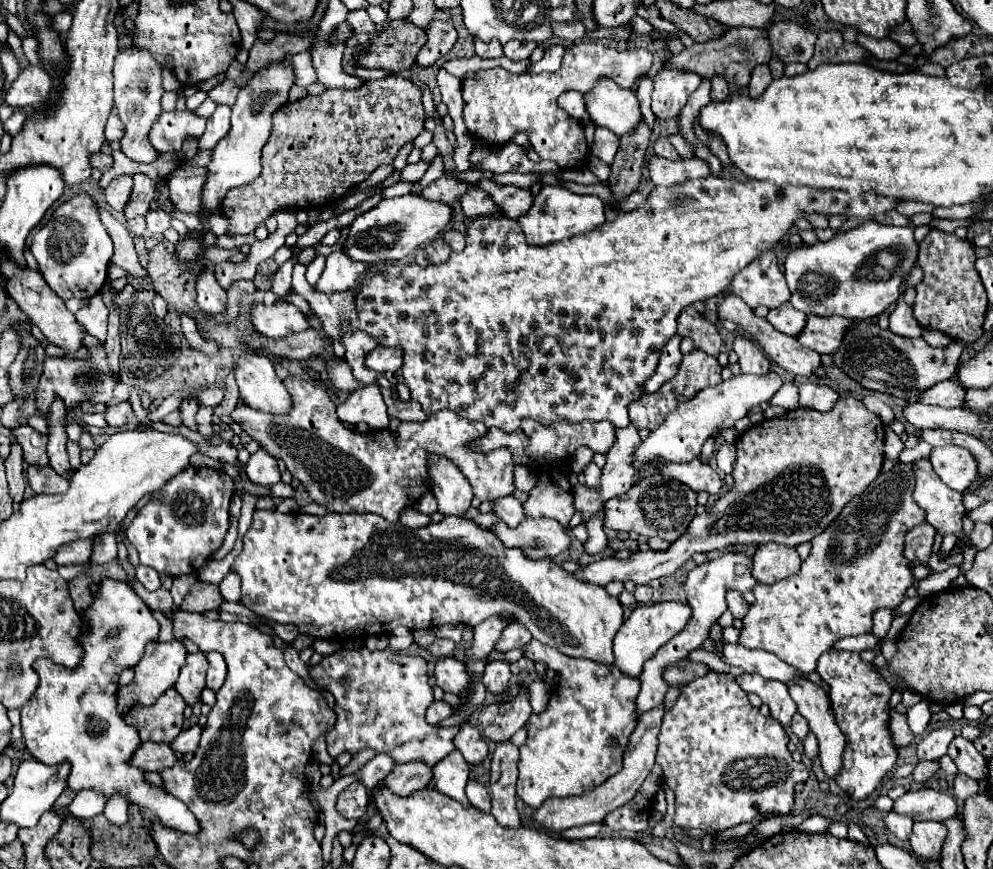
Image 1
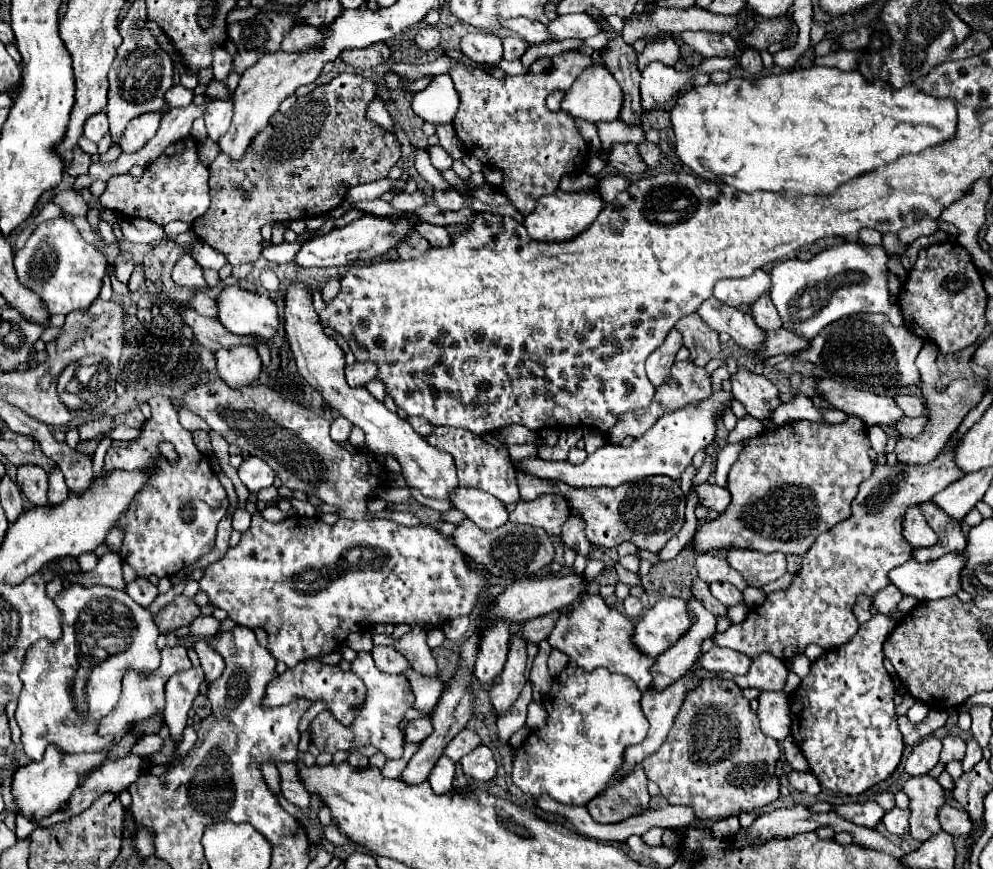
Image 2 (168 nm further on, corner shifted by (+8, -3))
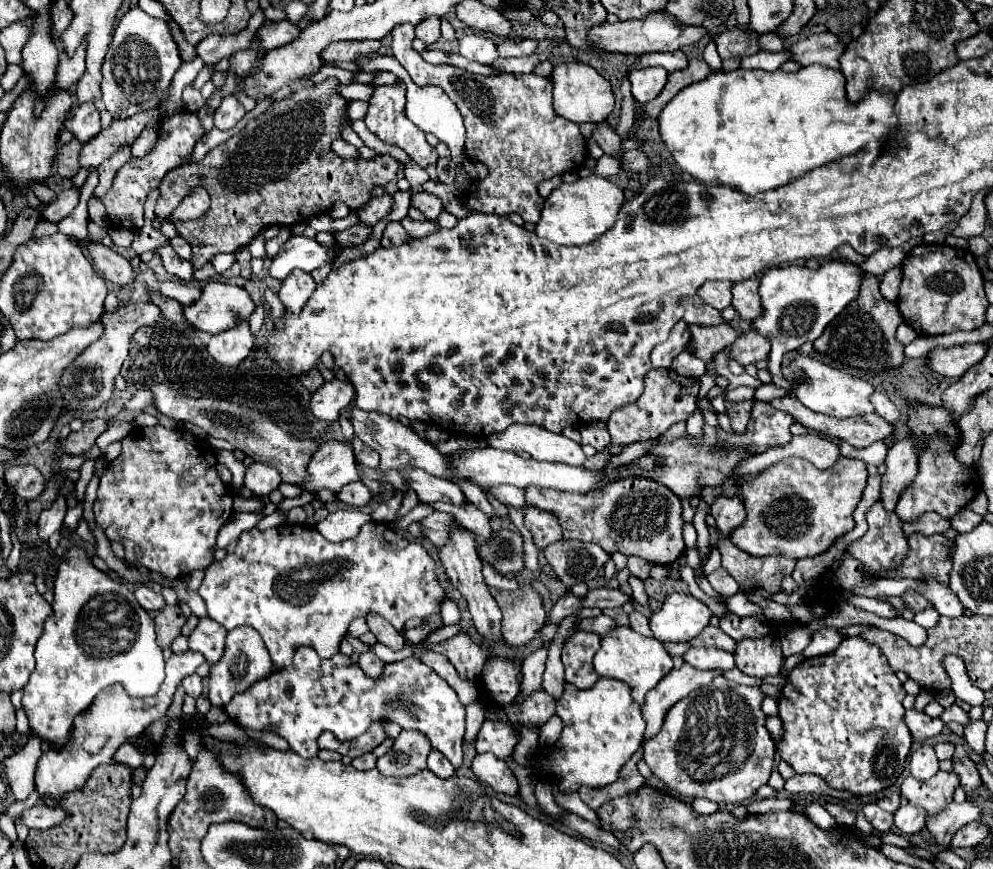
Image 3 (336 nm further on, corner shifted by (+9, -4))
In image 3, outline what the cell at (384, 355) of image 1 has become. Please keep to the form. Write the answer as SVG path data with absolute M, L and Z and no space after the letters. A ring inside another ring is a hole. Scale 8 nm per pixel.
M326 381L310 399L310 411L318 421L334 423L338 421L340 409L344 409L354 397L354 387L350 381Z

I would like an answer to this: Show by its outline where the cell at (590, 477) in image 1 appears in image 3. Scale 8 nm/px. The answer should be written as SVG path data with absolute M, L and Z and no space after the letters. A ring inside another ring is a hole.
M510 425L502 433L490 435L488 445L502 451L524 451L536 461L566 463L574 467L580 467L586 461L586 455L576 441L550 433L538 425Z

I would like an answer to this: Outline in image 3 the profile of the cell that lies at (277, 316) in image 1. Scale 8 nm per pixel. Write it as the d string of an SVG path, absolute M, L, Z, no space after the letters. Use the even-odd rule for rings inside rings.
M210 281L202 287L200 297L182 311L192 327L214 335L234 327L238 319L248 319L254 303L244 287Z

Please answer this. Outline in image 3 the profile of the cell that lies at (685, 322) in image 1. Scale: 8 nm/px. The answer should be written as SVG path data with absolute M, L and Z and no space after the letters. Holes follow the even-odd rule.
M728 323L712 325L712 327L690 325L690 333L692 333L694 347L696 347L696 357L700 357L704 363L710 363L714 353L732 345L738 337L736 331Z

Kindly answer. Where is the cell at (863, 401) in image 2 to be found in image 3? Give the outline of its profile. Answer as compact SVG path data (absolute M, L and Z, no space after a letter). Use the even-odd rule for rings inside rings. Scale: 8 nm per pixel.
M796 355L788 367L782 365L784 379L792 385L792 397L796 397L806 409L830 417L858 417L866 413L874 413L874 407L870 403L870 393L874 387L854 375L848 375L840 369L834 369L810 355Z

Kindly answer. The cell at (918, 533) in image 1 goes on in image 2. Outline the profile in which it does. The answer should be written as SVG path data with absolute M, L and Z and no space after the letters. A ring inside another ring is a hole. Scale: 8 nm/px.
M919 506L907 510L903 518L903 536L913 550L935 544L935 532L931 532L931 526L927 526L927 520L919 512Z

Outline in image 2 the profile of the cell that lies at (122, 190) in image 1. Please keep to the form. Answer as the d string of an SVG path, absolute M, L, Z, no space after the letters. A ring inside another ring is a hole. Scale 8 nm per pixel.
M185 138L165 148L165 152L145 168L141 178L123 174L121 178L115 176L107 180L107 188L99 196L99 202L121 216L149 218L159 226L165 226L171 220L193 224L209 208L207 178L209 170L199 162L193 138Z

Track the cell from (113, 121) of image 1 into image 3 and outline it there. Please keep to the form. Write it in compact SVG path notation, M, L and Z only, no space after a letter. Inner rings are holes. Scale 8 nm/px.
M72 103L70 115L66 117L64 125L70 129L70 133L80 143L86 143L102 129L100 127L100 111L96 109L94 103L86 103L86 105Z

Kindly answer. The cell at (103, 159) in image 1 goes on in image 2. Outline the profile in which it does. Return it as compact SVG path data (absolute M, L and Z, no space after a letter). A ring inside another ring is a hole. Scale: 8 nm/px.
M75 148L73 150L73 162L69 166L69 174L77 178L89 170L89 164L91 164L91 156L85 154L81 148Z

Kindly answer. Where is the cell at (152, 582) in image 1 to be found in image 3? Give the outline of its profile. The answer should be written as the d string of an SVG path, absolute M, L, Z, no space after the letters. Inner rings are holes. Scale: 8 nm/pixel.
M142 585L142 587L138 587L136 589L136 599L138 599L138 603L146 609L146 611L154 611L154 609L162 609L164 605L166 605L166 601L164 601L164 597L160 595L160 593L154 593L152 589L148 589L146 585Z

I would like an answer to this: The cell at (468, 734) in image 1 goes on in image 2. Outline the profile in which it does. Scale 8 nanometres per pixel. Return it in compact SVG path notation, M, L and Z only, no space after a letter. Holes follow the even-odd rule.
M481 744L479 748L473 748L471 754L463 756L463 760L459 760L463 766L465 776L471 776L475 780L493 780L495 772L497 772L497 764L493 760L493 752L491 748L487 748L485 744Z

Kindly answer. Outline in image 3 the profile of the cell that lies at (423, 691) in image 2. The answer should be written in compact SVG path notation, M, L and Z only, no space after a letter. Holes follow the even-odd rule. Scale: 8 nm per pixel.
M298 647L292 659L292 665L268 675L262 681L256 681L256 685L248 687L244 693L238 693L232 697L232 701L224 707L228 717L236 723L240 723L246 729L258 729L258 731L272 731L280 737L284 737L294 753L298 753L304 759L318 755L318 737L324 731L334 733L338 741L350 741L360 737L374 721L394 721L402 729L414 729L428 737L432 749L440 749L444 757L454 765L462 765L462 739L464 739L464 705L458 701L456 691L430 667L426 667L420 659L408 657L396 663L388 663L382 671L382 677L370 681L370 677L364 675L358 663L350 661L350 657L338 653L330 659L318 657L314 649L310 647Z

